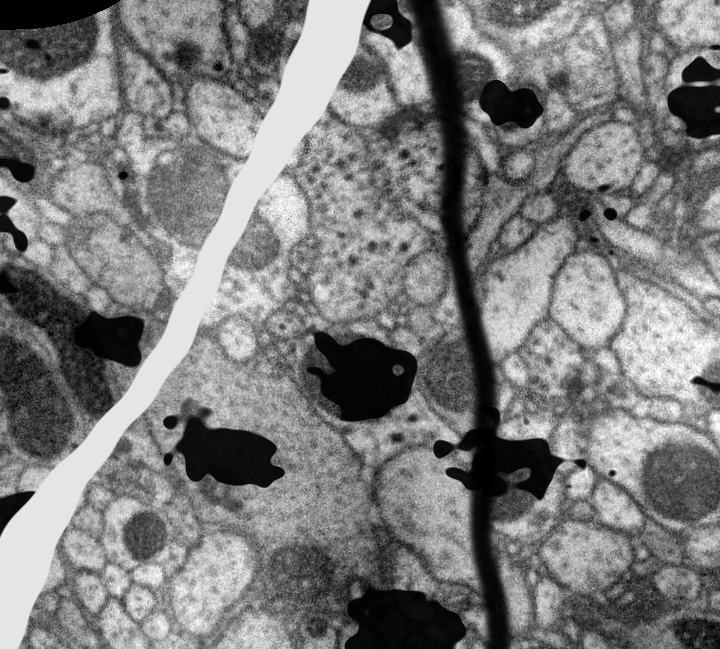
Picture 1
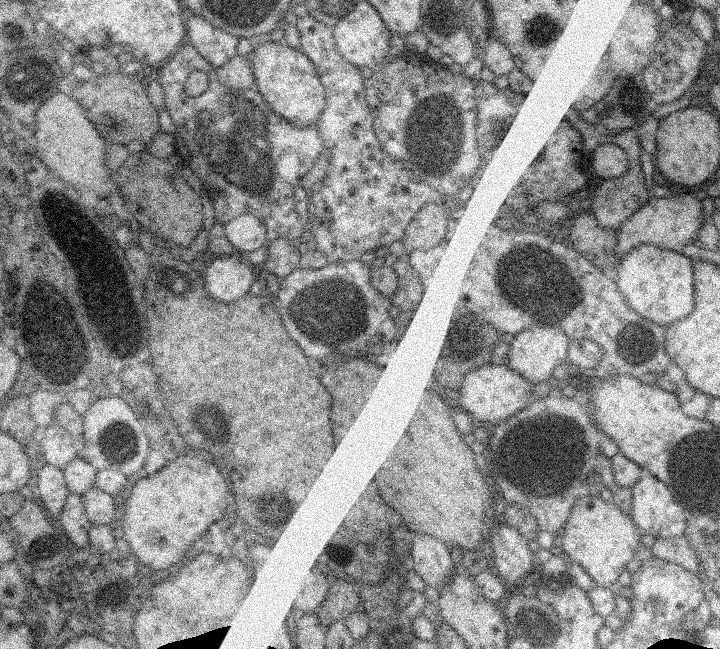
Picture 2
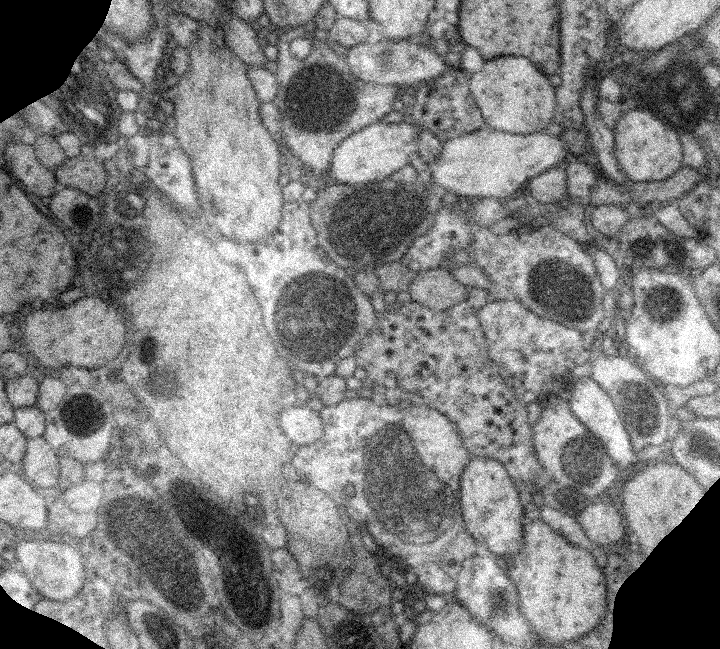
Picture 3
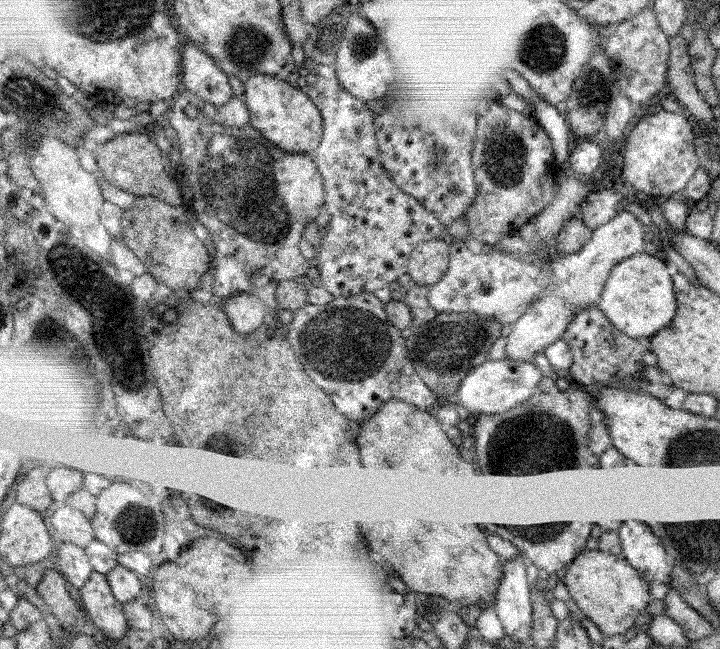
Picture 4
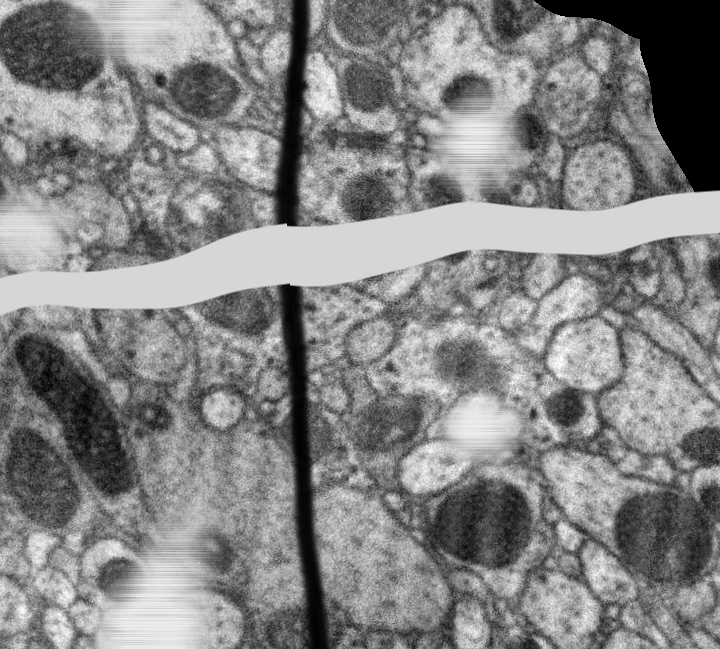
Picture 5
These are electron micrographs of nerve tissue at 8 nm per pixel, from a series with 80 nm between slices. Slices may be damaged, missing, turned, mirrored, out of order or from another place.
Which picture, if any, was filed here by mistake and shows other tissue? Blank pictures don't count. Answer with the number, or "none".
none

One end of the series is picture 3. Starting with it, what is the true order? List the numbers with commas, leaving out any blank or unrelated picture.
3, 1, 4, 5, 2

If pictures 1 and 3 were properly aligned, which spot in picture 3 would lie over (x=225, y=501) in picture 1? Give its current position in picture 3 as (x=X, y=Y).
(x=150, y=359)

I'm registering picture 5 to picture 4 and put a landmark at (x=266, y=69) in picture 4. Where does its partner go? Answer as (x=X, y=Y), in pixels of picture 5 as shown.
(x=229, y=113)

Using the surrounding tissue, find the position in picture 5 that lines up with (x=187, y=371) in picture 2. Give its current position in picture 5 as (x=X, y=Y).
(x=189, y=506)

